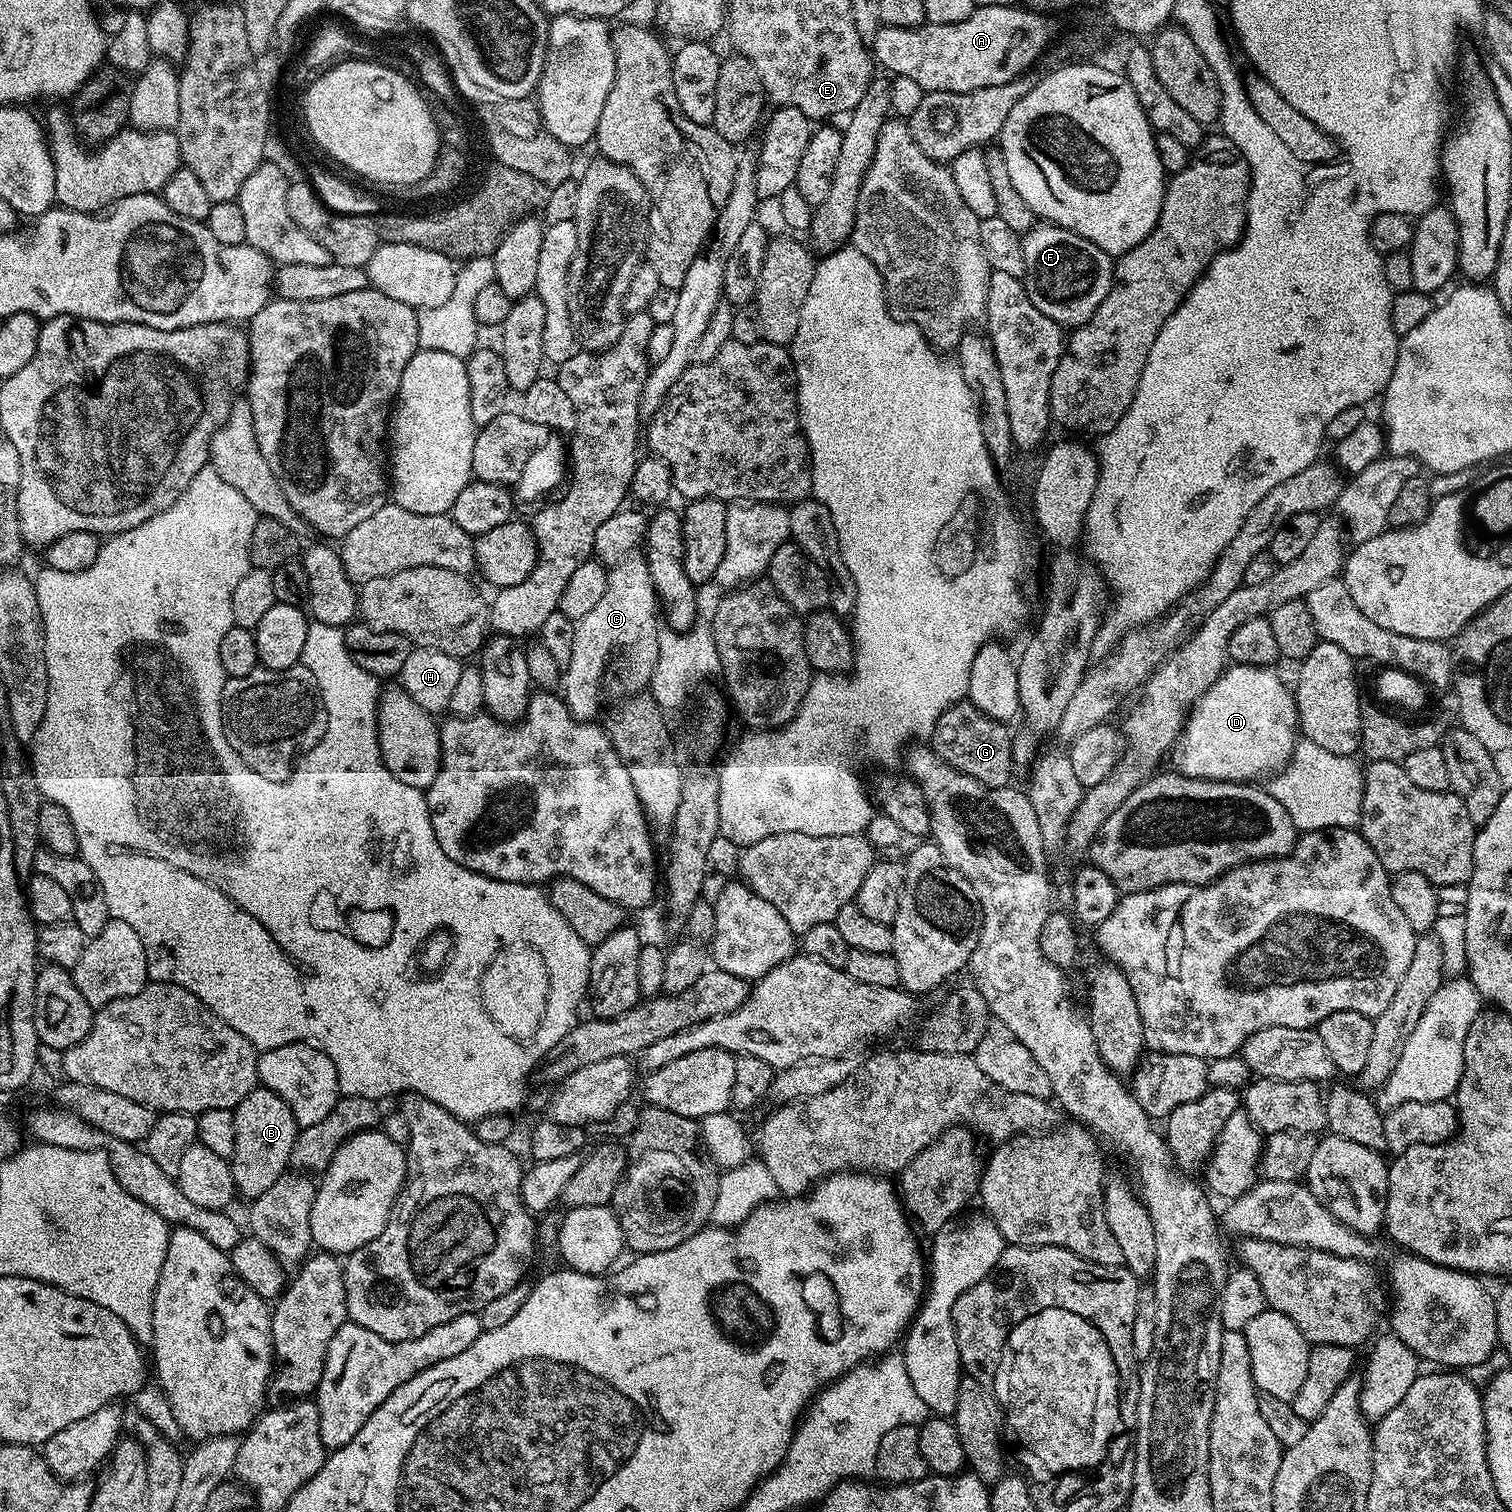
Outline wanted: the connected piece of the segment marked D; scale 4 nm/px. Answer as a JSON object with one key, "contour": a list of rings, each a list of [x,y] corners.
{"contour":[[[1238,663],[1225,667],[1220,677],[1196,699],[1187,713],[1183,731],[1174,748],[1175,767],[1180,775],[1198,780],[1256,782],[1259,776],[1267,777],[1283,769],[1296,748],[1298,721],[1293,689],[1284,685],[1276,670],[1272,666],[1259,668]]]}

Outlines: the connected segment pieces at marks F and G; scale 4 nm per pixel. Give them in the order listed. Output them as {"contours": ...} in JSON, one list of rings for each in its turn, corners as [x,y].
{"contours":[[[[1047,222],[1037,223],[1031,230],[1022,236],[1022,262],[1024,263],[1023,282],[1026,294],[1046,318],[1054,318],[1054,322],[1065,330],[1078,330],[1102,306],[1106,294],[1110,294],[1112,285],[1112,273],[1114,269],[1113,257],[1103,252],[1094,242],[1082,238],[1065,228],[1059,228],[1057,224]]],[[[952,704],[942,714],[942,718],[938,718],[930,737],[930,747],[954,770],[974,778],[979,784],[985,784],[989,790],[1007,788],[1011,781],[1008,779],[1011,778],[1012,772],[1014,773],[1014,736],[1011,731],[1008,733],[1008,728],[1009,725],[1005,721],[990,719],[972,704]]]]}

